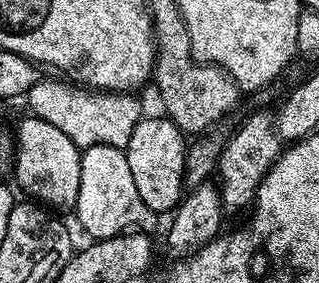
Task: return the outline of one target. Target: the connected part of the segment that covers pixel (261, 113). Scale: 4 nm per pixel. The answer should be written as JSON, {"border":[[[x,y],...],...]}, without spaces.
{"border":[[[259,109],[243,123],[243,128],[236,130],[223,146],[217,168],[217,186],[228,212],[250,208],[255,202],[255,194],[269,169],[278,161],[281,140],[275,129],[275,120],[266,110]]]}

